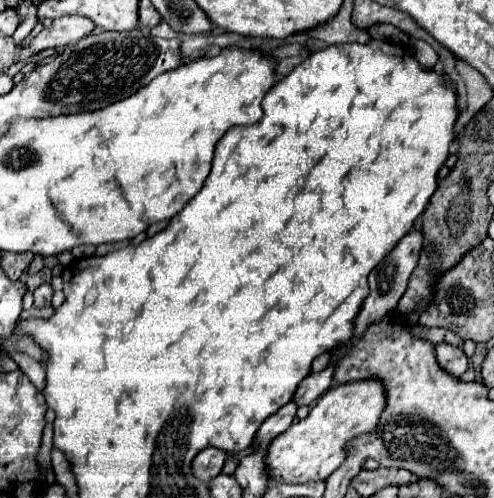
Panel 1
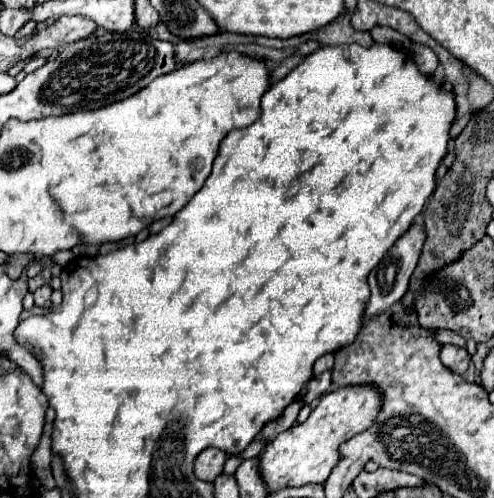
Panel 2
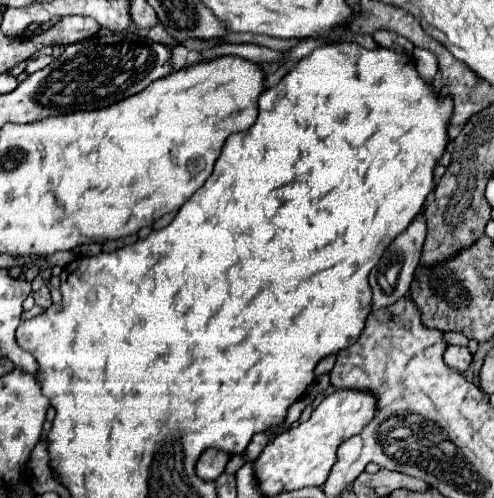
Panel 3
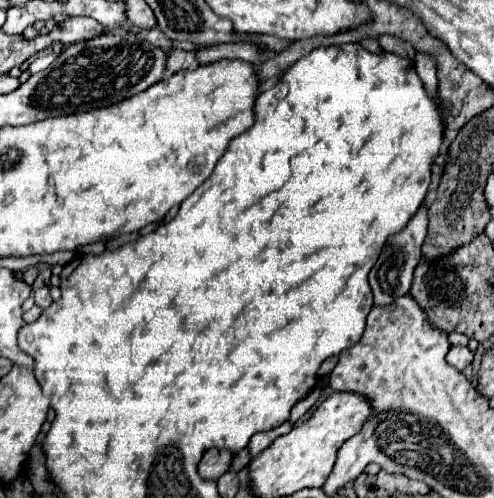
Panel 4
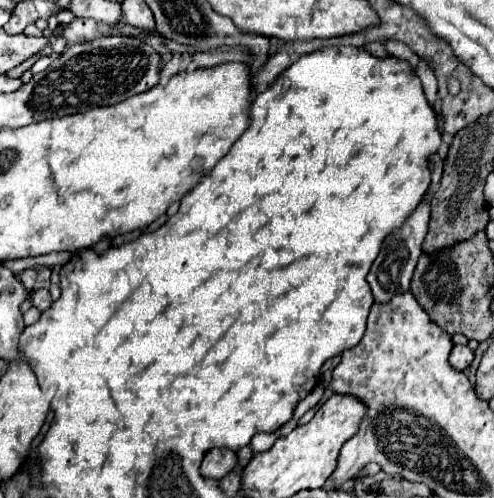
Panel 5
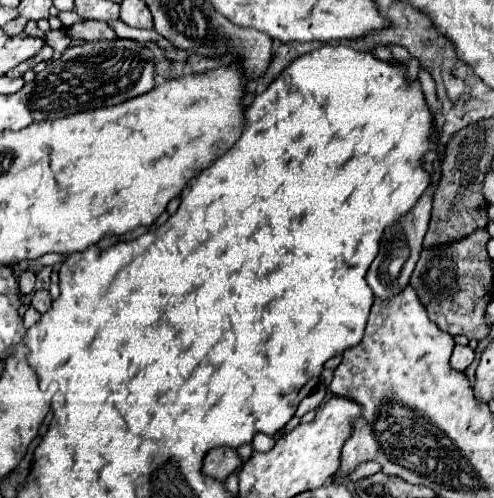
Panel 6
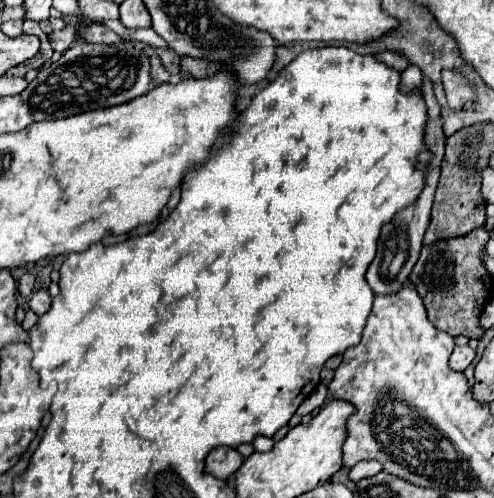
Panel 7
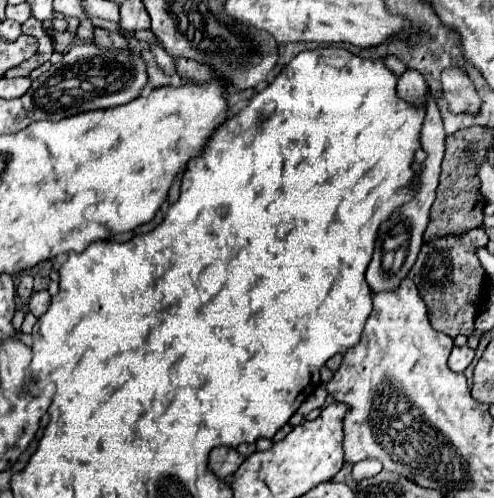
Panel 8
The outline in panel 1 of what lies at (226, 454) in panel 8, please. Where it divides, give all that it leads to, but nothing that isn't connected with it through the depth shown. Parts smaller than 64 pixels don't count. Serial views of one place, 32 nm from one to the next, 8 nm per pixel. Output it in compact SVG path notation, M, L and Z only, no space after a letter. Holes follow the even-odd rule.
M204 448L192 460L192 474L202 482L210 482L210 478L220 474L220 470L224 466L224 460L226 460L224 450L220 450L220 448Z

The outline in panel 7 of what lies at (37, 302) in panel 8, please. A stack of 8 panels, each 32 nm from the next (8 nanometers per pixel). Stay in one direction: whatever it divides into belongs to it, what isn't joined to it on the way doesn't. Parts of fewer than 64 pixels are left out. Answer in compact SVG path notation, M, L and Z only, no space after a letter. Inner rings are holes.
M36 290L34 296L32 296L32 300L30 300L30 308L36 314L44 314L44 312L48 312L50 302L52 302L52 298L50 298L50 294L46 290Z

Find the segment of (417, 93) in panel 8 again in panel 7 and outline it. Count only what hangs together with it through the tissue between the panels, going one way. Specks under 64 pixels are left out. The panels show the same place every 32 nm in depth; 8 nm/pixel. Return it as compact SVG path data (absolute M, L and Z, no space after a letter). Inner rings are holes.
M408 64L408 68L402 72L402 88L404 90L410 90L412 86L416 86L416 88L420 88L420 84L422 84L422 72L416 68L416 64Z

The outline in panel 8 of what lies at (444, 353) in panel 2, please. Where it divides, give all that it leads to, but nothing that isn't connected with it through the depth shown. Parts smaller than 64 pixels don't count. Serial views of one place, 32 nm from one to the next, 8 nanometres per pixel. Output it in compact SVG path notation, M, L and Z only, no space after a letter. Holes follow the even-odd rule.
M454 346L452 354L448 358L448 366L454 372L464 372L464 368L474 360L474 350L468 346Z

